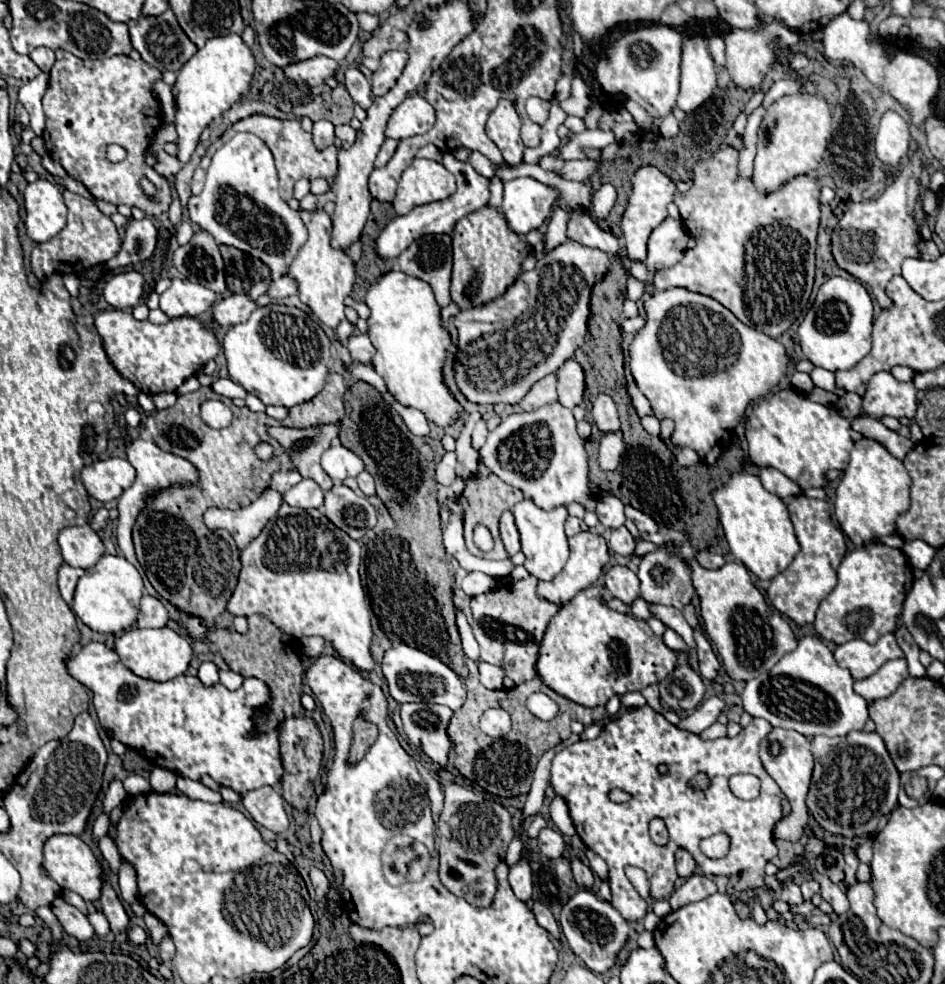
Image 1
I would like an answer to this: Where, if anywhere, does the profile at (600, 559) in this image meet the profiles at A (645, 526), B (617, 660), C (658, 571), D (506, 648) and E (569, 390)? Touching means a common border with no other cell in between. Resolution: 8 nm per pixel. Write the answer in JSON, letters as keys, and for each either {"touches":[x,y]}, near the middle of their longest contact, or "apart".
{"A":"apart","B":{"touches":[578,593]},"C":"apart","D":{"touches":[543,597]},"E":"apart"}

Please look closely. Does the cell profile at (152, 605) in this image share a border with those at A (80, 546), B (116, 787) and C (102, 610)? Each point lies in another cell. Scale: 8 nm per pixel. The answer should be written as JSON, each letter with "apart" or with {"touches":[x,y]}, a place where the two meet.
{"A":"apart","B":"apart","C":{"touches":[139,609]}}

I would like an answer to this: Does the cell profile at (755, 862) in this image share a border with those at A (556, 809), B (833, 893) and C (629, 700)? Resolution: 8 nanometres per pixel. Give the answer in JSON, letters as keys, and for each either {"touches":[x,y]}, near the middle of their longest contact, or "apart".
{"A":{"touches":[568,811]},"B":"apart","C":{"touches":[635,707]}}

